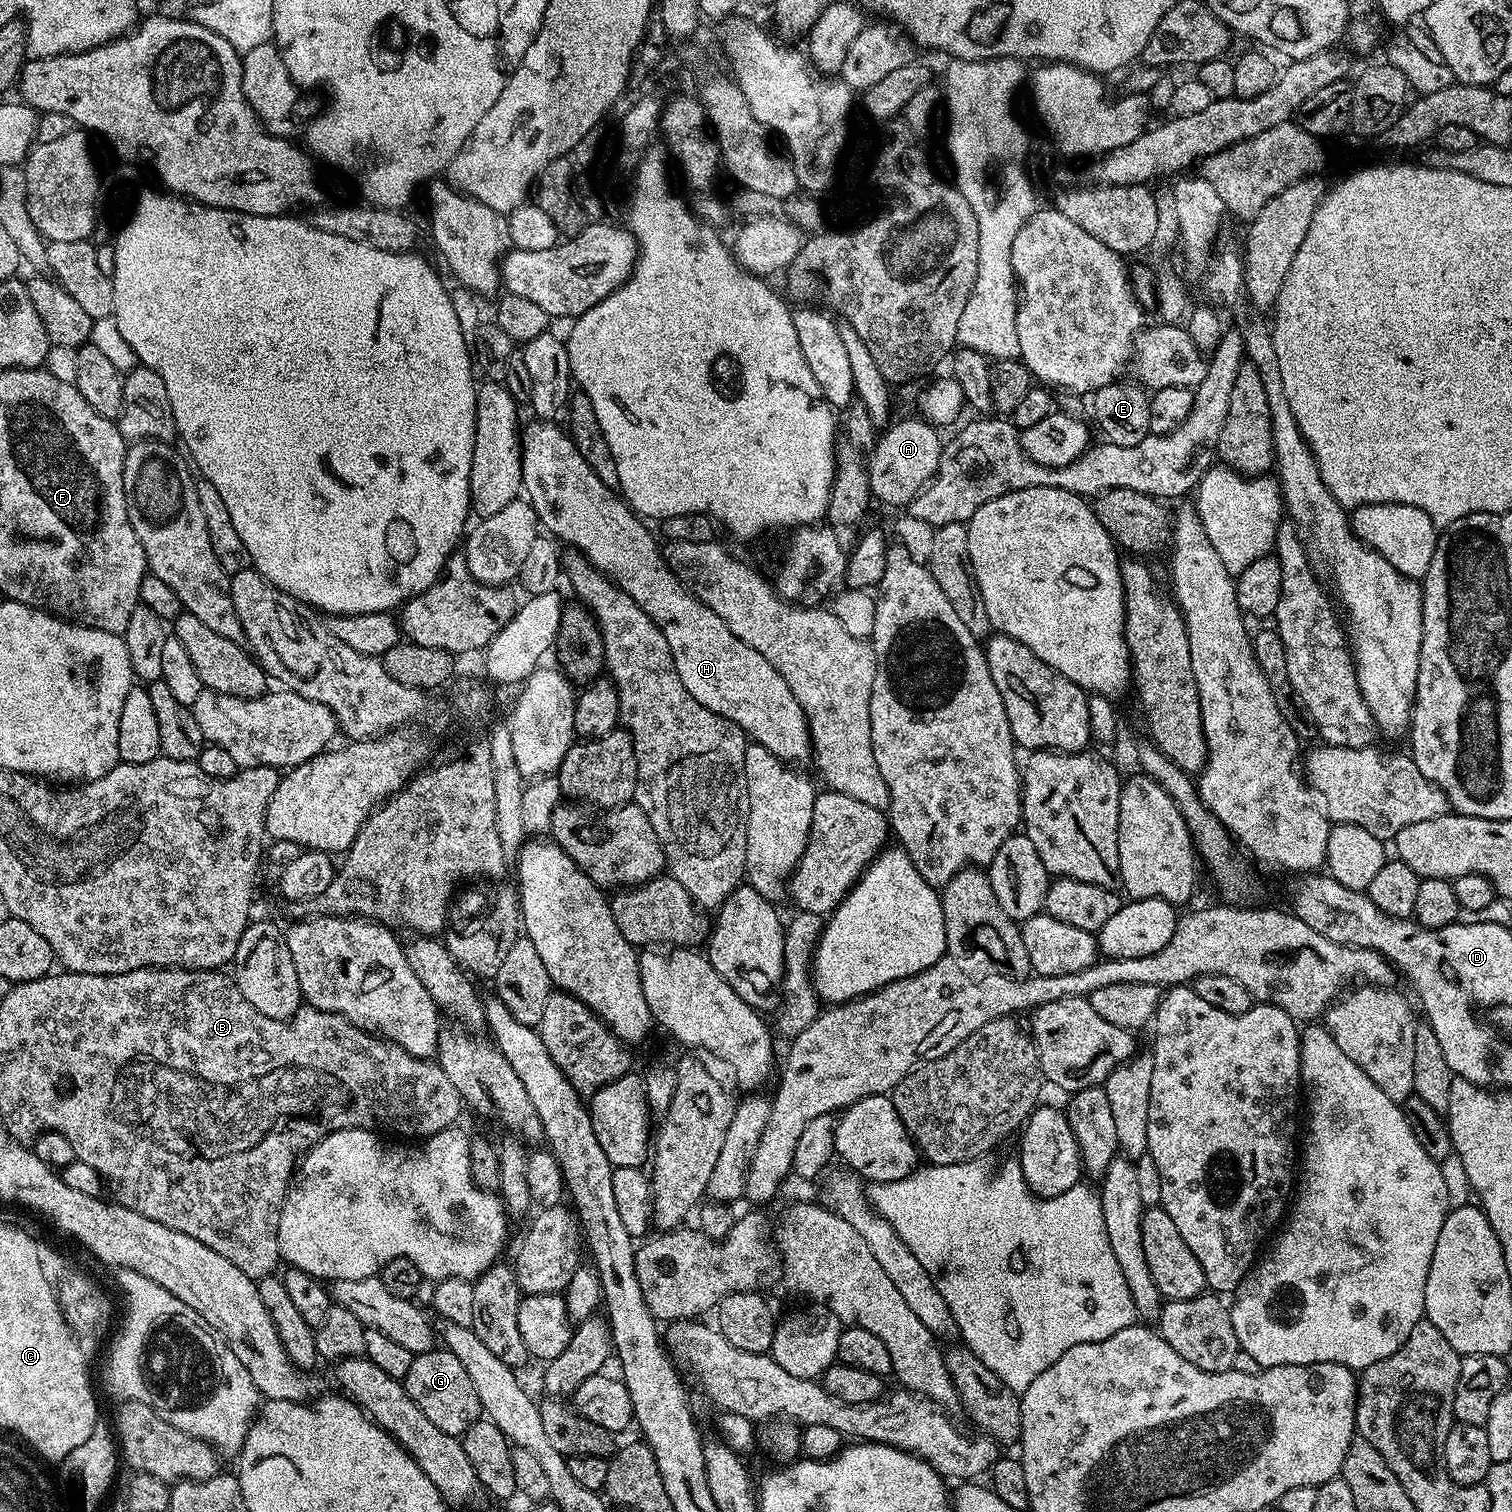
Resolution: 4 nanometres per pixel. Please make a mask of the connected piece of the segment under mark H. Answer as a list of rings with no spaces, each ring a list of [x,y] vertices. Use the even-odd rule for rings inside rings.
[[[539,418],[533,419],[533,424],[523,425],[520,438],[520,461],[522,462],[523,495],[532,509],[536,511],[536,519],[544,524],[549,533],[557,541],[565,540],[575,551],[584,553],[592,563],[607,574],[613,581],[619,583],[624,592],[630,594],[638,606],[664,631],[666,642],[670,646],[670,654],[674,658],[674,666],[678,670],[678,678],[682,678],[682,686],[690,690],[690,698],[695,698],[706,706],[706,710],[714,710],[714,714],[724,716],[734,722],[744,731],[745,737],[755,743],[766,746],[770,754],[774,754],[789,766],[800,766],[804,759],[813,755],[812,735],[808,732],[808,719],[804,716],[798,698],[786,686],[782,674],[758,654],[746,642],[742,642],[696,596],[692,595],[681,584],[680,579],[668,567],[667,560],[662,555],[661,545],[656,545],[654,537],[648,533],[643,519],[628,507],[619,495],[612,496],[613,489],[603,484],[590,470],[586,458],[576,448],[571,435],[559,423],[549,422]]]

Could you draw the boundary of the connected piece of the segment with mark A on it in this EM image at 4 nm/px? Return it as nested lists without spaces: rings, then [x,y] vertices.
[[[923,418],[900,420],[887,427],[877,439],[867,461],[872,495],[884,504],[911,505],[921,490],[936,477],[940,466],[942,439],[935,427]]]

